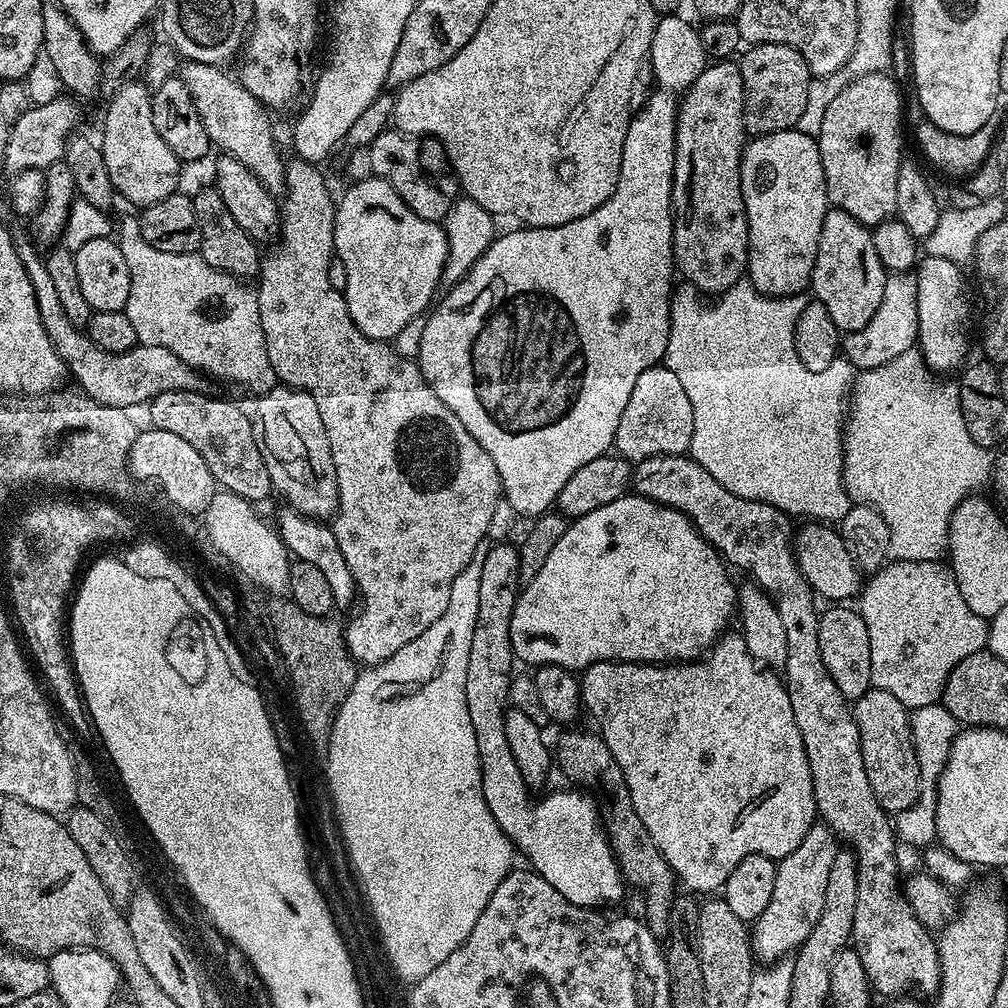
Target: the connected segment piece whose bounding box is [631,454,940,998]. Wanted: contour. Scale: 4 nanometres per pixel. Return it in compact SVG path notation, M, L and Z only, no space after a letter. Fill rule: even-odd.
M691 455L655 456L639 461L632 470L631 487L635 495L645 496L659 504L678 510L700 533L702 538L711 544L721 557L733 569L745 568L757 586L768 593L768 597L776 604L782 626L786 629L786 650L788 657L782 669L782 680L790 694L790 706L794 706L794 722L798 722L798 734L802 734L802 746L806 746L806 758L810 762L810 774L814 786L814 798L819 819L827 824L828 829L837 838L844 840L849 849L855 852L858 862L858 910L854 910L854 930L851 943L856 949L858 958L862 958L862 966L868 975L868 983L877 993L887 998L896 998L907 988L916 987L925 992L928 998L935 997L940 990L940 949L933 933L924 927L924 923L914 914L910 902L904 896L902 876L900 880L900 864L896 861L896 830L889 813L878 802L874 790L870 786L870 778L866 778L866 766L862 762L862 750L858 738L858 726L852 709L846 703L844 696L834 686L834 678L830 678L830 670L826 670L826 662L822 662L822 650L818 650L818 615L817 601L806 578L796 565L794 551L794 524L787 512L778 510L766 502L747 500L738 494L730 494L710 470L706 470Z

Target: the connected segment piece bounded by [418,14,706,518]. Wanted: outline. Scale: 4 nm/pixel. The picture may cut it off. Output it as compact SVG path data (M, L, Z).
M677 14L675 16L662 16L657 19L654 38L652 39L650 64L652 60L652 72L656 75L657 82L660 83L660 89L658 89L641 108L639 105L638 111L633 115L631 122L628 123L626 142L622 146L624 161L620 167L620 177L618 178L618 186L614 190L614 194L610 194L610 198L606 198L606 202L602 206L598 206L598 210L594 210L582 218L574 218L574 222L566 222L562 226L554 226L553 228L529 228L527 226L520 226L517 227L517 232L508 232L505 236L503 236L503 234L497 235L489 248L474 262L474 266L471 270L468 271L457 284L453 284L447 289L449 292L445 294L444 301L442 301L440 305L437 303L435 307L427 313L426 319L424 320L422 342L418 345L420 372L424 375L426 383L434 390L434 394L438 394L438 398L442 398L442 402L446 402L446 406L450 406L450 410L459 418L462 422L462 426L466 426L466 430L470 430L470 434L474 434L478 446L482 446L482 450L486 450L486 454L490 454L490 458L494 458L494 466L498 470L503 499L508 501L515 515L520 518L522 518L522 516L539 518L545 515L545 513L551 509L548 507L553 507L553 505L556 504L558 494L562 494L562 486L566 486L566 482L570 482L572 475L574 475L581 466L586 466L586 462L594 462L594 458L605 455L605 453L615 445L618 422L622 418L622 410L626 410L626 402L630 402L630 393L634 390L634 382L638 382L638 374L642 374L646 370L657 367L657 365L663 361L664 355L666 354L666 342L670 338L670 306L668 302L674 287L672 272L674 276L674 269L676 268L676 259L672 257L672 171L674 170L674 154L676 153L676 115L680 109L678 97L692 85L694 78L698 78L698 74L702 74L702 70L706 67L706 57L704 55L704 47L700 41L699 31L697 31L695 27L692 29L682 17L683 15Z

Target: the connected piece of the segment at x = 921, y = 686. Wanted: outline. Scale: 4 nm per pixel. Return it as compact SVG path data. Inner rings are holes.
M893 559L891 562L885 563L884 566L888 570L888 612L872 612L872 635L870 636L872 687L886 690L886 694L894 694L894 698L898 698L898 702L902 702L902 706L909 710L935 705L943 697L946 678L950 678L950 670L954 670L954 666L958 666L958 662L962 662L962 658L970 658L970 654L985 651L987 644L984 643L988 640L988 632L990 636L989 621L974 614L974 610L970 610L970 606L966 606L966 602L962 602L962 594L958 590L958 582L952 577L951 567L947 563L940 563L944 562L939 559L923 560L922 562Z

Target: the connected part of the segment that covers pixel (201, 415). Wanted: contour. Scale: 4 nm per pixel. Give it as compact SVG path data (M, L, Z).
M166 390L155 396L146 411L152 421L151 427L170 430L185 442L190 442L198 454L210 466L210 474L225 492L238 494L244 500L259 502L274 489L266 462L256 441L256 429L251 415L248 416L232 400L219 400L208 392L187 392L186 390Z

